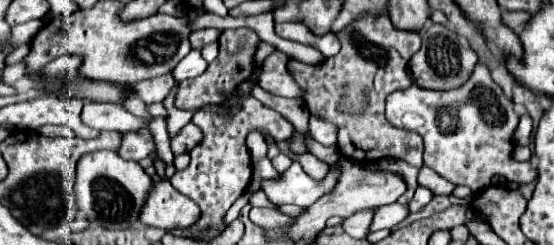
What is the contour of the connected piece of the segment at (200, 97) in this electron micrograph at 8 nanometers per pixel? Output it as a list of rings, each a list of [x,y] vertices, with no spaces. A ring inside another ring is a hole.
[[[227,29],[227,31],[221,31],[217,59],[213,63],[209,63],[209,67],[207,67],[207,71],[203,75],[199,75],[195,79],[181,81],[179,91],[175,95],[175,107],[185,109],[185,111],[193,111],[193,109],[201,109],[203,103],[221,105],[229,97],[229,93],[235,87],[239,87],[245,81],[245,77],[249,77],[249,73],[253,69],[253,53],[257,49],[257,43],[259,43],[259,37],[251,29]]]

